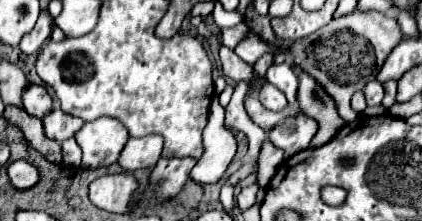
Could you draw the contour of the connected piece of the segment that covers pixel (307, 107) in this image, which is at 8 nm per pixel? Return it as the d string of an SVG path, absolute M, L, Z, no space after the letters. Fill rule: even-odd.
M299 72L299 94L297 102L303 110L303 114L315 118L319 122L319 132L315 134L315 140L311 140L311 148L319 148L327 144L343 126L343 120L339 120L339 114L335 112L335 102L311 80L305 76L305 72Z

